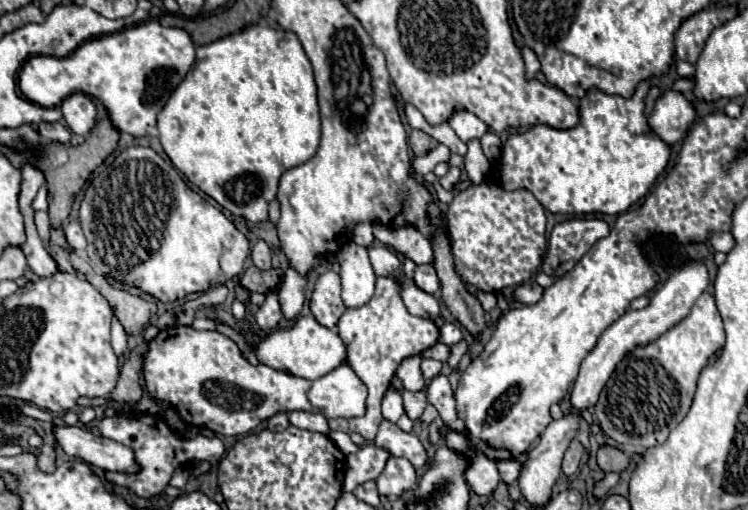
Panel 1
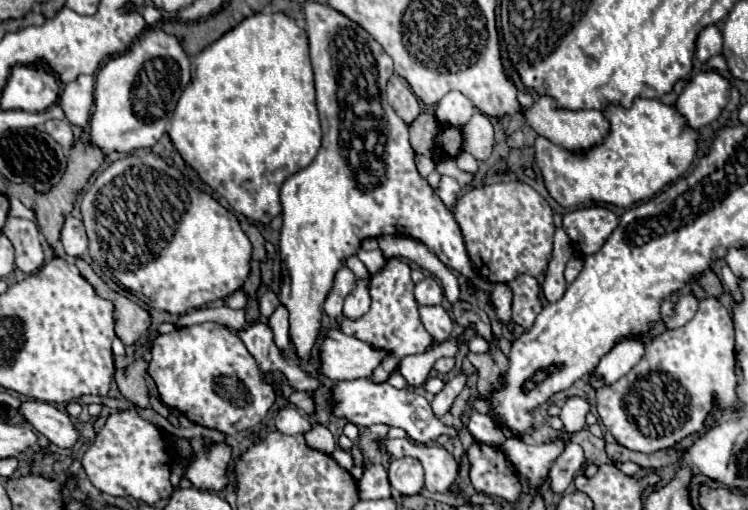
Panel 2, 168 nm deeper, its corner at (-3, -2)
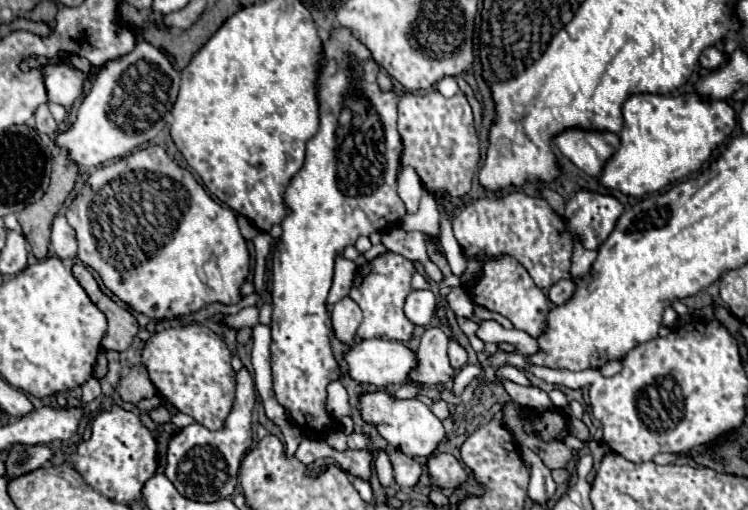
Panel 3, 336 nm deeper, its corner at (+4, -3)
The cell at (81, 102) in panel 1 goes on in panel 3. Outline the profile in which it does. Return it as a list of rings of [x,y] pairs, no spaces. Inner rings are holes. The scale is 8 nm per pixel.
[[[67,63],[57,67],[45,67],[45,85],[49,91],[49,101],[63,105],[67,111],[71,105],[83,95],[83,85],[87,81],[87,73]]]

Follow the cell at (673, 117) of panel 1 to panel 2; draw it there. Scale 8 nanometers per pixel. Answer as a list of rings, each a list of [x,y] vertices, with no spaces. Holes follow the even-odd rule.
[[[714,70],[700,72],[682,90],[676,108],[686,116],[688,124],[698,130],[720,116],[722,108],[730,100],[730,88],[732,82],[722,74]]]

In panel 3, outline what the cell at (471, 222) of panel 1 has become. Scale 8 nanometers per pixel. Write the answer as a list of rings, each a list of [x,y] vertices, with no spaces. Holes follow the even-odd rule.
[[[511,191],[493,199],[477,199],[453,217],[453,231],[467,257],[515,257],[541,289],[549,289],[559,279],[569,277],[575,239],[569,235],[563,219],[539,197]]]

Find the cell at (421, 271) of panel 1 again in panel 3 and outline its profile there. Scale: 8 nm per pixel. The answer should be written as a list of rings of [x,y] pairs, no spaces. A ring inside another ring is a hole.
[[[415,289],[409,293],[409,297],[405,301],[405,315],[415,325],[429,325],[435,305],[437,305],[437,301],[435,301],[435,295],[431,289]]]

